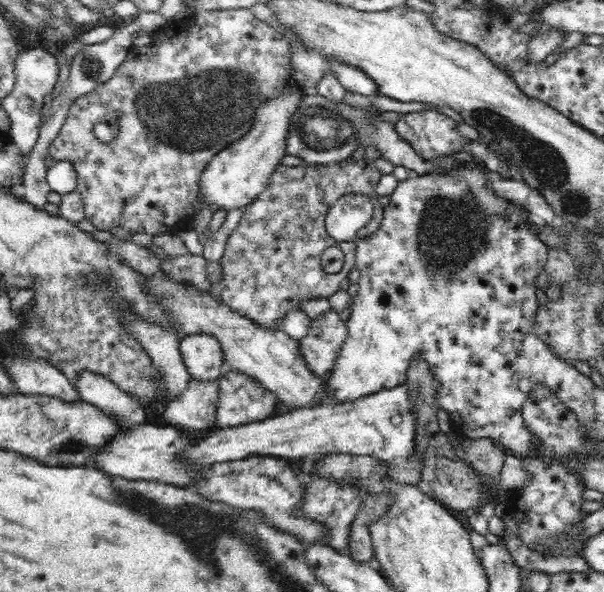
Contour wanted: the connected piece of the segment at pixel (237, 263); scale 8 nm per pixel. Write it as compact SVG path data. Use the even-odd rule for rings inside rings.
M365 157L358 161L351 158L345 162L327 164L319 170L311 168L289 168L284 161L275 169L274 175L267 188L258 196L254 206L246 208L237 230L231 234L227 241L225 252L220 261L223 265L223 282L221 282L221 300L231 310L243 316L256 320L261 326L276 327L276 321L295 311L295 306L301 300L311 298L328 298L341 288L341 282L349 277L351 268L356 266L356 243L335 240L326 229L324 220L328 208L344 194L363 193L371 197L374 205L373 216L369 220L369 232L375 232L383 218L383 206L379 202L376 186L381 178L381 173L373 162L368 162ZM329 246L338 246L344 252L344 266L338 273L327 273L321 265L321 254Z

